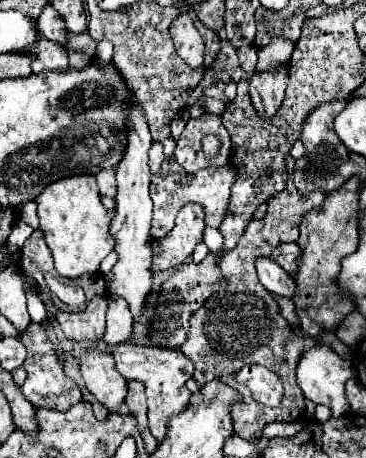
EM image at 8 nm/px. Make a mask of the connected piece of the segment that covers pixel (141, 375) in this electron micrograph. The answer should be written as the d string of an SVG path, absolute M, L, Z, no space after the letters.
M116 345L112 351L114 363L118 373L132 381L138 379L146 385L146 397L148 397L148 427L152 435L162 441L166 437L166 427L172 415L178 415L186 409L186 403L190 399L190 391L186 387L186 381L194 373L194 365L190 359L182 355L178 349L164 349L164 347L146 347L146 345Z

